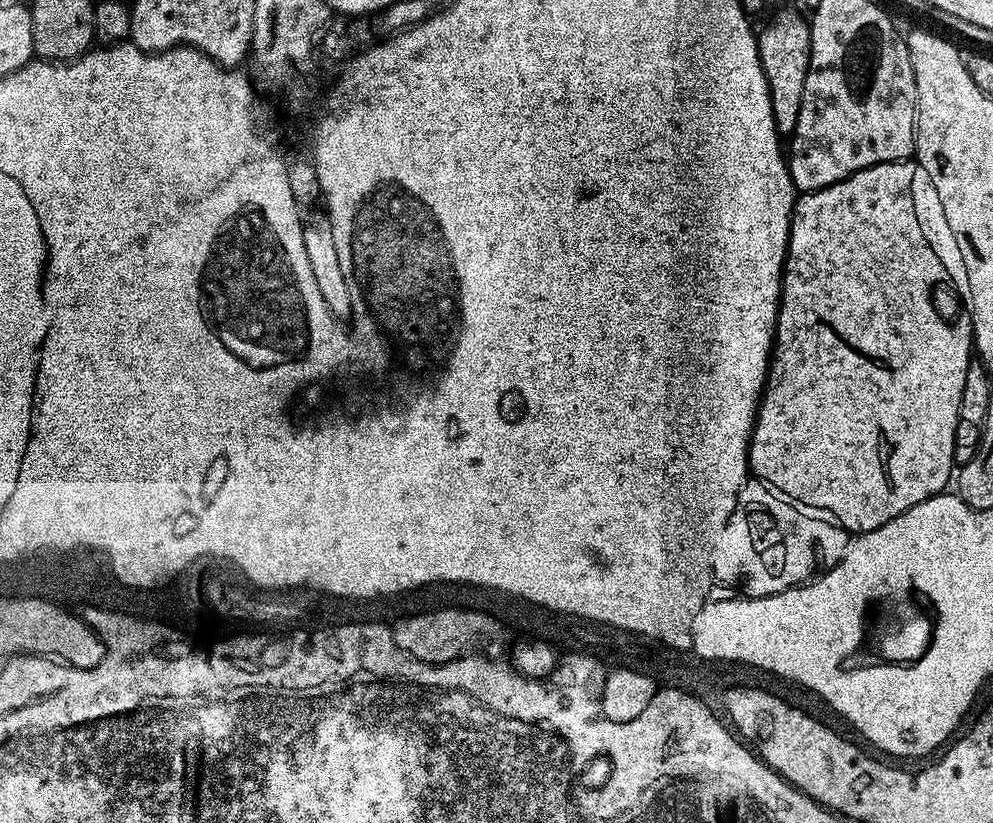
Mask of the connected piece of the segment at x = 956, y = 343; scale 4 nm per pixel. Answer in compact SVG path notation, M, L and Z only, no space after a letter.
M907 159L907 160L891 160L891 161L890 161L890 162L886 162L886 163L885 163L885 164L872 164L872 165L871 165L871 166L869 166L869 167L868 167L868 168L863 168L863 169L862 169L862 170L858 170L858 171L857 171L857 172L856 172L856 173L855 173L855 174L854 174L854 175L853 175L853 176L848 176L848 177L846 177L846 178L845 178L845 180L840 180L840 181L839 181L839 182L837 182L837 184L831 184L831 185L830 185L830 187L829 187L829 188L819 188L819 189L818 189L818 191L817 191L817 192L805 192L805 193L803 193L803 194L800 194L800 195L797 195L797 198L796 198L796 205L794 205L794 207L793 207L793 208L792 208L792 225L791 225L791 226L790 226L790 234L789 234L789 235L788 235L788 256L787 256L787 257L786 257L786 259L785 259L785 260L784 260L784 275L783 275L783 276L781 276L781 277L780 277L780 308L779 308L779 310L778 310L778 311L777 311L777 312L776 312L776 335L775 335L775 337L774 337L774 339L773 339L773 341L772 341L772 351L771 351L771 353L770 353L770 363L769 363L769 365L768 365L768 374L767 374L767 377L766 377L766 379L765 379L765 381L764 381L764 393L763 393L763 394L762 394L762 395L761 395L761 396L760 396L760 407L759 407L759 408L757 408L757 410L756 410L756 424L755 424L755 425L754 425L754 426L753 426L753 427L752 427L752 438L751 438L751 440L749 440L749 442L748 442L748 467L749 467L749 469L750 469L750 472L751 472L751 475L752 475L752 476L753 476L753 477L755 477L755 479L757 479L757 480L759 480L759 481L761 481L761 482L763 482L763 483L765 483L765 484L767 484L767 485L768 485L768 487L769 487L769 488L775 488L775 489L776 489L776 491L778 491L778 492L781 492L781 493L782 493L782 495L784 495L784 496L786 496L786 497L787 497L787 496L789 496L789 495L790 495L790 494L799 494L799 495L800 495L800 498L801 498L801 499L803 499L803 500L808 500L808 501L810 501L810 502L818 502L818 503L819 503L819 504L820 504L820 511L821 511L821 513L824 513L824 514L827 514L827 515L828 515L828 516L829 516L829 517L831 517L831 519L833 519L833 520L835 520L835 521L836 521L836 523L837 523L837 524L839 524L839 525L840 525L840 527L841 527L841 528L847 528L847 529L849 529L849 530L855 530L855 528L860 528L860 529L856 529L856 530L867 530L867 531L869 531L869 532L873 532L873 531L874 531L874 530L878 530L878 526L886 526L886 522L890 522L890 521L891 521L891 520L893 520L893 519L894 519L894 518L898 518L898 517L899 517L899 516L900 516L900 515L902 515L902 514L903 514L903 512L905 512L905 511L906 511L906 510L910 510L910 509L911 509L911 508L913 508L913 507L914 507L914 506L918 506L918 502L926 502L926 501L927 501L927 500L929 500L929 499L930 499L930 498L931 498L931 497L932 497L932 496L938 496L938 495L941 495L941 493L943 493L943 492L944 492L944 491L945 491L945 489L947 489L947 488L944 488L944 487L946 487L946 486L947 486L947 484L948 484L948 487L949 487L949 484L950 484L950 481L951 481L951 480L952 480L952 479L953 479L953 476L954 476L954 450L955 450L955 449L956 449L956 446L957 446L957 443L958 443L958 437L956 437L956 428L957 428L957 429L959 429L959 428L960 428L960 427L961 427L961 423L960 423L960 403L961 403L961 402L962 402L962 386L966 386L966 370L967 370L967 369L968 369L968 365L969 365L969 364L971 364L971 363L973 363L973 360L974 360L974 345L973 345L973 342L972 342L972 295L971 295L971 294L970 294L970 282L969 282L969 281L968 281L968 278L967 278L967 276L966 276L966 262L964 262L964 261L963 261L963 260L962 260L962 254L961 254L961 253L960 253L960 251L959 251L959 250L958 250L958 242L957 242L957 241L956 241L956 240L955 240L955 236L954 236L954 234L953 234L953 233L952 233L952 232L949 232L949 231L947 231L947 230L941 230L941 232L940 232L940 233L938 233L938 234L937 234L937 236L931 236L931 234L930 234L930 233L928 233L928 232L924 232L924 228L923 228L923 226L922 226L922 225L920 225L920 216L919 216L919 214L918 214L918 213L916 213L916 196L915 196L915 194L914 194L914 193L912 193L912 187L914 187L914 186L915 186L915 184L916 184L916 172L917 172L917 176L918 176L918 168L917 168L917 165L916 165L916 164L915 164L915 163L913 163L913 161L912 161L912 160L911 160L911 159Z

